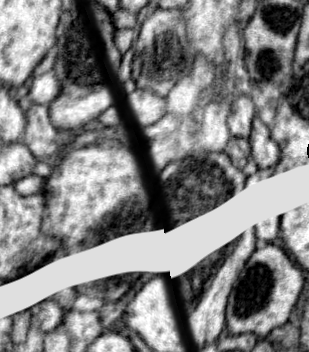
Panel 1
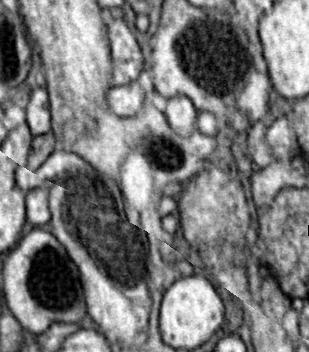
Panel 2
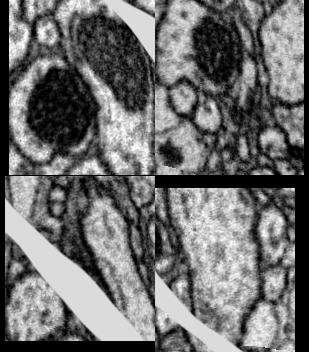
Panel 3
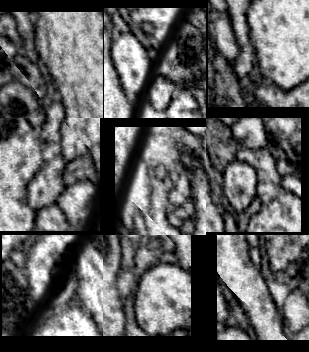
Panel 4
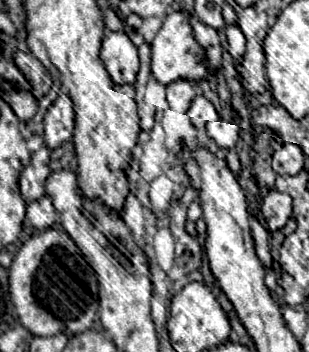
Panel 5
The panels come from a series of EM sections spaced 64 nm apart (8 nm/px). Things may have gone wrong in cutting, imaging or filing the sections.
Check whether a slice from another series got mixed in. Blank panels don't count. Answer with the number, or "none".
none

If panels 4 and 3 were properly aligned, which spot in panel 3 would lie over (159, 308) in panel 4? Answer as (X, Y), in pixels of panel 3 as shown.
(30, 322)

